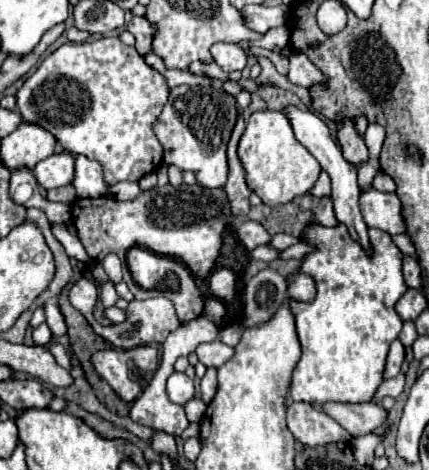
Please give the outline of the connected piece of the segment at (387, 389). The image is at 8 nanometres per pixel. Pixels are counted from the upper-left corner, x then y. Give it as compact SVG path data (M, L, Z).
M400 372L398 376L388 378L388 380L384 380L384 382L382 382L382 386L378 388L378 392L376 392L376 396L374 396L374 400L372 400L372 402L380 402L384 396L398 398L398 396L400 396L400 392L402 392L402 388L404 388L404 374Z

